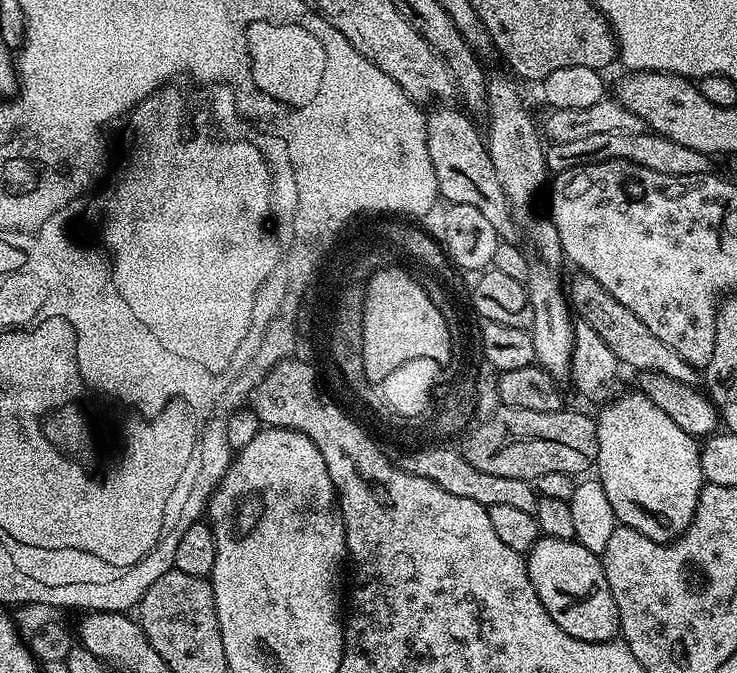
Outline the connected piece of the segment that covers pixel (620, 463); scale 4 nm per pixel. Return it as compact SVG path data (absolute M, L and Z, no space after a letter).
M632 390L632 392L626 393L625 396L623 394L619 395L615 400L605 403L601 408L604 409L601 410L600 416L597 415L595 417L596 433L598 434L598 454L596 455L594 472L602 482L602 490L606 490L606 498L610 498L610 506L614 506L614 514L616 515L617 521L623 527L638 530L646 538L656 540L659 544L666 544L670 540L675 540L692 521L694 510L698 506L700 489L706 483L702 474L700 444L698 443L697 437L686 434L686 430L681 430L667 414L662 414L662 410L658 410L658 406L654 406L654 402L650 402L650 398L643 396L639 390Z

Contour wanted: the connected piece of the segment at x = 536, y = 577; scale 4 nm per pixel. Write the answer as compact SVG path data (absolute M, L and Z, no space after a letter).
M541 536L535 540L532 549L526 554L530 582L546 606L550 618L574 638L582 642L606 642L617 639L620 619L610 594L610 582L606 582L604 561L599 555L575 540Z

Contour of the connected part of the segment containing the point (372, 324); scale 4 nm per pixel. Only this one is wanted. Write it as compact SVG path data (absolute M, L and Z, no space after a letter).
M389 266L383 274L377 274L368 291L362 361L365 362L366 378L371 382L379 382L388 368L396 368L396 364L408 356L436 356L436 360L448 356L448 332L444 332L444 320L440 320L436 308L428 304L424 291L417 288L412 272L400 268Z

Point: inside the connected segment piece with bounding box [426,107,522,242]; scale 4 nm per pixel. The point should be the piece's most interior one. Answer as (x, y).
(465, 171)

